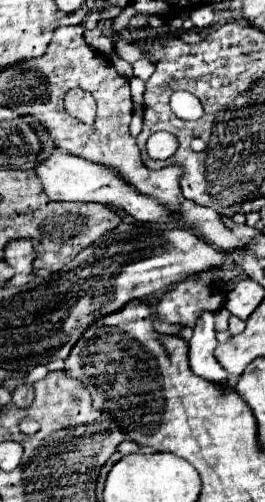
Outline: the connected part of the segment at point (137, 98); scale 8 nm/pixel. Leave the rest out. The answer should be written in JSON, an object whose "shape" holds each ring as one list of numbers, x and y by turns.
{"shape":[[131,76,129,78,129,84,131,84,131,94,133,94,133,102,135,104,141,104,143,102,143,80,137,78,137,76]]}

